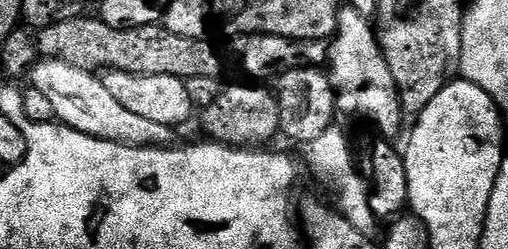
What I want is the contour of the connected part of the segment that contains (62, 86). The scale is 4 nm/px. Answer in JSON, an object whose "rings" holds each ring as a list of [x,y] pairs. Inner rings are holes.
{"rings":[[[43,58],[31,67],[30,78],[33,89],[52,102],[56,119],[77,132],[126,146],[170,146],[176,141],[176,131],[172,127],[129,112],[129,108],[123,107],[109,93],[109,88],[105,88],[103,78],[92,71],[73,68],[61,60]]]}

